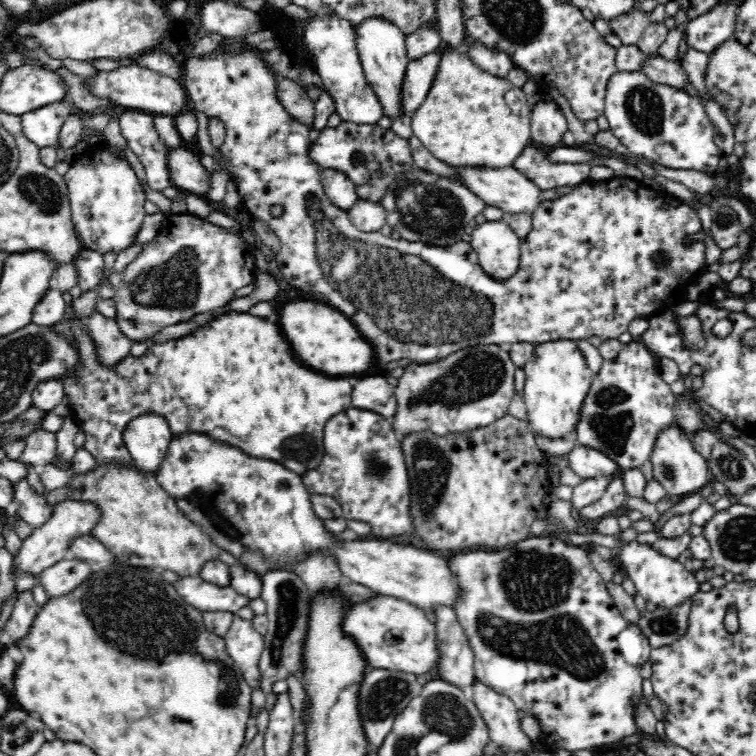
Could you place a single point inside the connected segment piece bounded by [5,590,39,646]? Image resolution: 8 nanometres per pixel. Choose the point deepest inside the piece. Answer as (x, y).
(25, 610)

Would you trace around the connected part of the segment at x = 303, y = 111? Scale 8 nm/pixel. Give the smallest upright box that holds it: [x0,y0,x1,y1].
[277,78,316,128]

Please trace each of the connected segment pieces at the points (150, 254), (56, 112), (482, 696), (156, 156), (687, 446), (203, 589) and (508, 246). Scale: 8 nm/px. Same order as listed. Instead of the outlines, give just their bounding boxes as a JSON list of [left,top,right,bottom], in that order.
[[113,212,257,343],[20,99,75,148],[472,680,534,755],[120,108,173,191],[650,424,710,500],[174,576,249,612],[469,221,521,279]]

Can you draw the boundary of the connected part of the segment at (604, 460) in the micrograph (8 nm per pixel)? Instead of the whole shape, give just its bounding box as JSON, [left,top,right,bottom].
[567,444,622,479]

